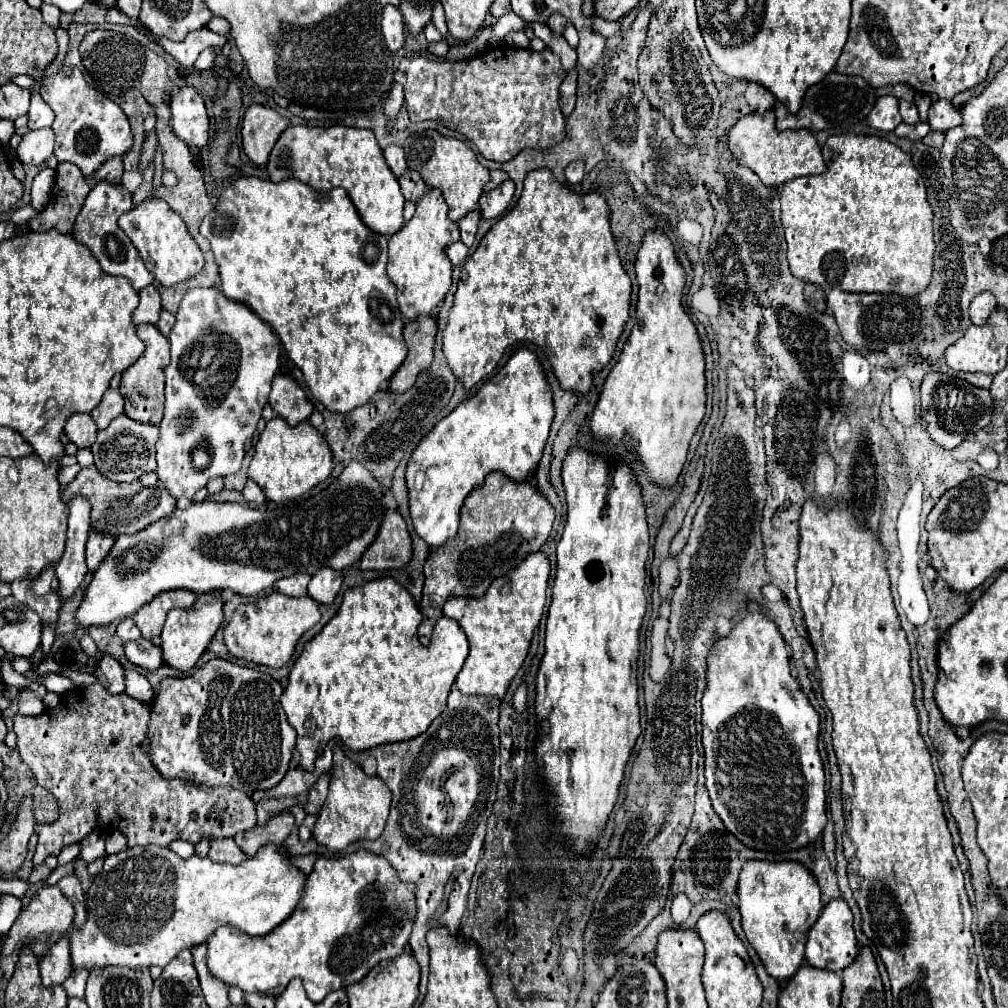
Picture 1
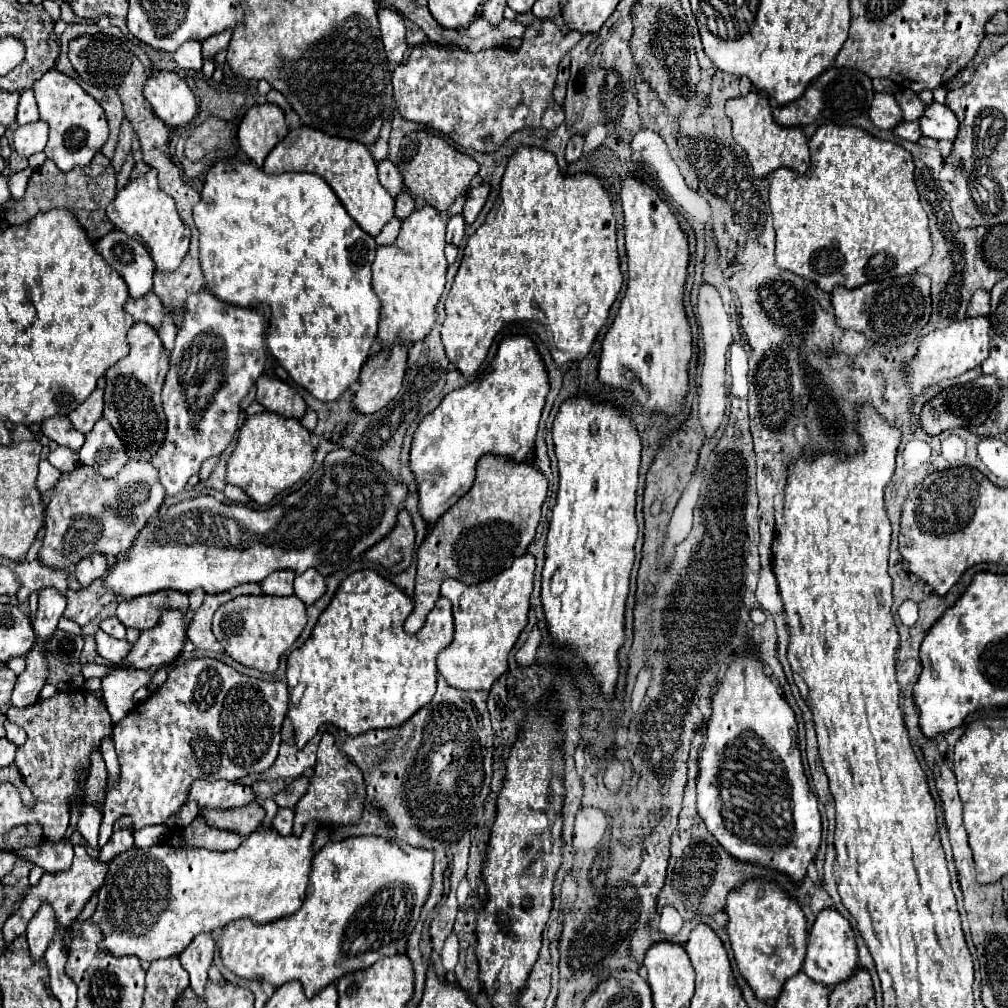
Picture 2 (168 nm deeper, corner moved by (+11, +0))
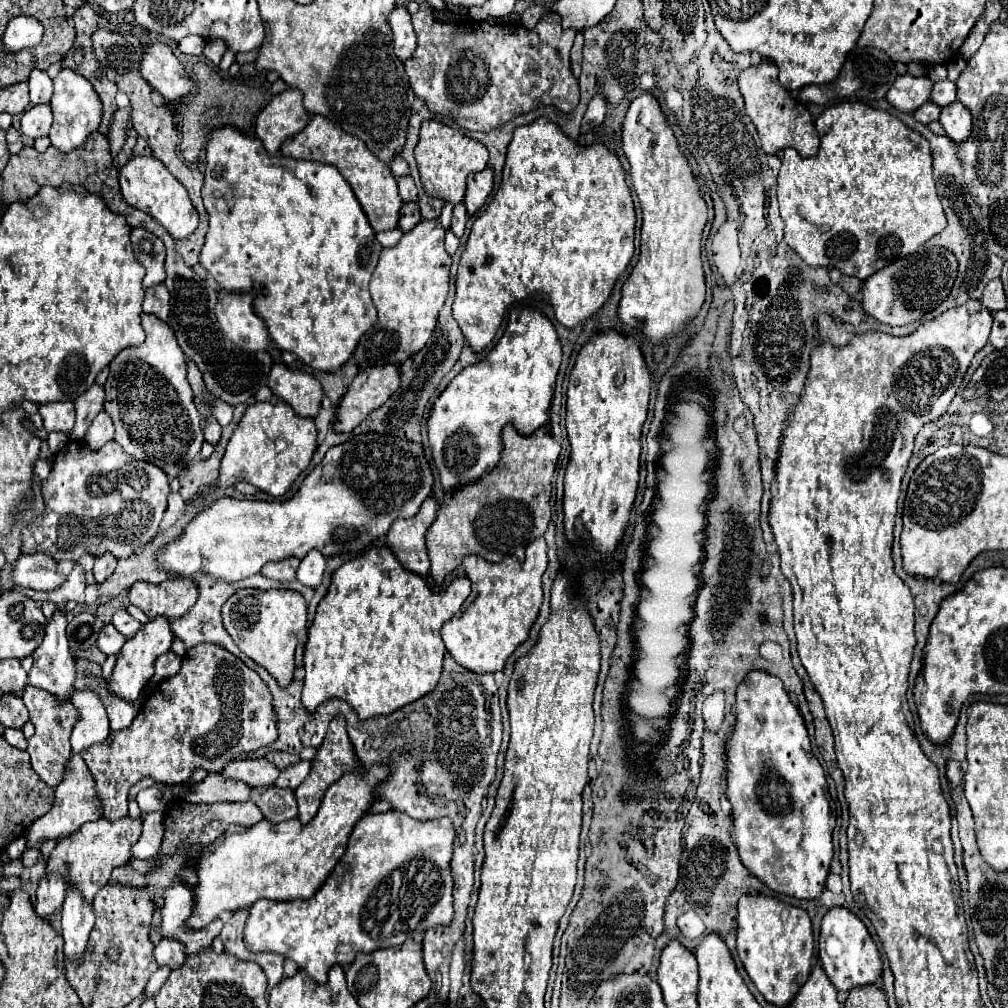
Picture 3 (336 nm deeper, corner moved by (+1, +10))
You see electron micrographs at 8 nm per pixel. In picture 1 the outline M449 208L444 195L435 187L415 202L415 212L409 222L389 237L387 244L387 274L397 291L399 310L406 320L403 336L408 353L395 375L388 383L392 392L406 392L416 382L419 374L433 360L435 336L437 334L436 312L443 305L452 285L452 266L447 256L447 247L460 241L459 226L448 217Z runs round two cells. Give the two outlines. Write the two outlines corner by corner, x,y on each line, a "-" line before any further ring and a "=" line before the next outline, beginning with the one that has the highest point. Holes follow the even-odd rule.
427,187
423,196
415,202
411,220
388,238
387,274
394,283
399,310
406,321
414,321
419,315
436,314
453,283
453,264
448,259
447,247
459,242
461,237
459,226
450,220
448,211
439,188
=
419,315
414,321
406,321
403,336
408,353
395,375
388,383
392,392
406,392
416,382
419,374
429,367
433,360
437,317

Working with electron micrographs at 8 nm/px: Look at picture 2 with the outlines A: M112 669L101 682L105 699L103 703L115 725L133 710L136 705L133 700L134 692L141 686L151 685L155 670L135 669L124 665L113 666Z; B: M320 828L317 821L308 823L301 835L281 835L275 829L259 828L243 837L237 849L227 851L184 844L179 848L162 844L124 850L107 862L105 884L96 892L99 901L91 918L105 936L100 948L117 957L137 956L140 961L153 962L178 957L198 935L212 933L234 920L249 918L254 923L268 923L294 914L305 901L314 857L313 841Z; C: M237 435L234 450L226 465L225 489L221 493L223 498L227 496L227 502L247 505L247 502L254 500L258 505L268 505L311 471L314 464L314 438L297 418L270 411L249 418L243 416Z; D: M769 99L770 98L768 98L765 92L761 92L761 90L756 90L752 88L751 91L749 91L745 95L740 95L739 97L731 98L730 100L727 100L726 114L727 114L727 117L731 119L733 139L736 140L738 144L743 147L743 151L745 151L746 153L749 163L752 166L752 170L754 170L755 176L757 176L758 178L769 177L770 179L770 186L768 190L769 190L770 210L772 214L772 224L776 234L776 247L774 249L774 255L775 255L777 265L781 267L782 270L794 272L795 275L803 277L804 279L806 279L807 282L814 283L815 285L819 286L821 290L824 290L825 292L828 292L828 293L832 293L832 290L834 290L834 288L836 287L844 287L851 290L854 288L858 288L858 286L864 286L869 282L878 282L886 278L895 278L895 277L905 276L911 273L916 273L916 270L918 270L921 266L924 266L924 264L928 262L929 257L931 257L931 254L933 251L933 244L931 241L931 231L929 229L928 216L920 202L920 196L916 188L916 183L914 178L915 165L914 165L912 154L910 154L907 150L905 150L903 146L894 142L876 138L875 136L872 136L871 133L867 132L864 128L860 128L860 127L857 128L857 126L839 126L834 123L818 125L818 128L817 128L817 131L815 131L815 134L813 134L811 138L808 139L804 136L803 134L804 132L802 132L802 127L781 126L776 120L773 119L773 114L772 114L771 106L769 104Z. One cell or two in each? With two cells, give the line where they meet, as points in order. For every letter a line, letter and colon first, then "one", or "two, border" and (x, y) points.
A: one
B: one
C: two, border (226, 485), (237, 486), (250, 499)
D: two, border (808, 139), (809, 166), (803, 174), (785, 166), (775, 169), (768, 176)

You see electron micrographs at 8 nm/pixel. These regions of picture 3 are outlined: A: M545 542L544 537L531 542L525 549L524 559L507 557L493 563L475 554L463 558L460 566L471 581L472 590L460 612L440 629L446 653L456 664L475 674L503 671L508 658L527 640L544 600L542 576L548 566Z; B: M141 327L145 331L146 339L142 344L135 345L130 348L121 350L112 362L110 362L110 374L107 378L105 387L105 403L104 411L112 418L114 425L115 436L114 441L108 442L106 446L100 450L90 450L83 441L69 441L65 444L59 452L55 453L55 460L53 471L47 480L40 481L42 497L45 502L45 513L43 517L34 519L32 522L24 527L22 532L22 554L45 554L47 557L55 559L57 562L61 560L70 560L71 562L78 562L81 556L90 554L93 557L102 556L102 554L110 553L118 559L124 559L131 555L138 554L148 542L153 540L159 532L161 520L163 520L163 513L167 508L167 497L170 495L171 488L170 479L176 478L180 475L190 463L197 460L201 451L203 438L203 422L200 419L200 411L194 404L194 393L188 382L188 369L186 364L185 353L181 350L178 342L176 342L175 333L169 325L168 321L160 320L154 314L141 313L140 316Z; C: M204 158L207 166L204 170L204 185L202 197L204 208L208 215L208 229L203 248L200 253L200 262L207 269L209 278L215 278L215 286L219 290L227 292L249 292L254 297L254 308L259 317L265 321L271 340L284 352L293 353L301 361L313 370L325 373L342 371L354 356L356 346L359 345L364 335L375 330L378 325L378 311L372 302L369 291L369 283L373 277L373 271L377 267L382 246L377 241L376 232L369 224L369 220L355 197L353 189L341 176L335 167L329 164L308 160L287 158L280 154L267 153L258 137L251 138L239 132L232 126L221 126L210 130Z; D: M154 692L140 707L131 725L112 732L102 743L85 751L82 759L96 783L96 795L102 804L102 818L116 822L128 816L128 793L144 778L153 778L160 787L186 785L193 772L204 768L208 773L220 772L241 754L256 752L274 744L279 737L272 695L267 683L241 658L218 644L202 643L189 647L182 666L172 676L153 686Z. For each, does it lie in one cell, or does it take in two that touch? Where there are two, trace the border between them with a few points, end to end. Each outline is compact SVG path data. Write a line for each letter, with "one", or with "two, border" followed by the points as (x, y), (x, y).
A: one
B: two, border (113, 441), (116, 441), (132, 456), (157, 465), (169, 479)
C: one
D: one

